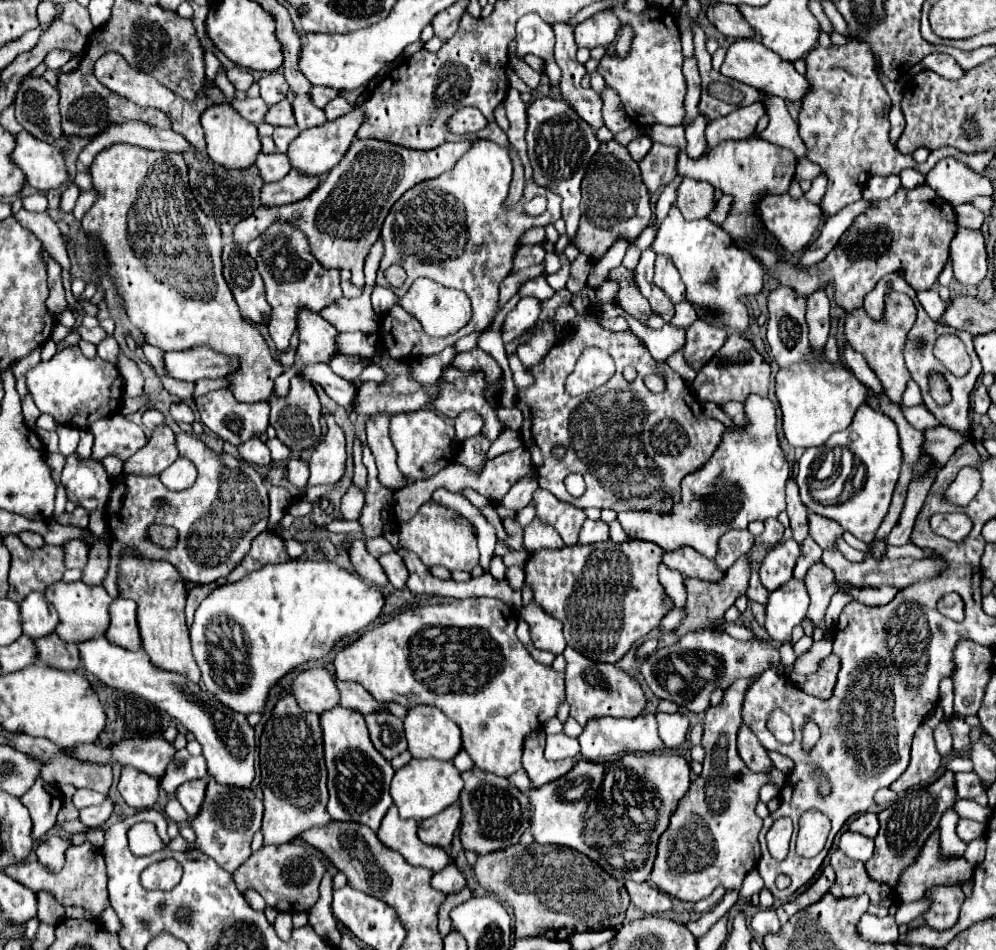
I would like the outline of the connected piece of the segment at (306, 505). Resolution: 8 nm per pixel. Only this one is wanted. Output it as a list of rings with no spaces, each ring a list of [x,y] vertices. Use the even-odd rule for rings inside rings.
[[[298,499],[297,502],[293,502],[288,508],[288,513],[294,518],[306,516],[310,513],[312,504],[310,502]]]

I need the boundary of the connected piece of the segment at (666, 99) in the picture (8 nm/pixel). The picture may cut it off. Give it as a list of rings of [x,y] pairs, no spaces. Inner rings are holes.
[[[614,6],[610,8],[622,24],[632,24],[634,28],[634,42],[632,42],[632,52],[628,58],[610,58],[610,56],[604,56],[600,66],[598,66],[598,72],[604,76],[606,84],[612,86],[620,98],[622,98],[622,104],[630,116],[630,120],[634,124],[638,124],[640,128],[646,128],[646,126],[654,126],[654,124],[664,124],[664,126],[678,126],[682,124],[684,120],[684,92],[686,92],[686,80],[684,80],[684,74],[682,74],[682,46],[680,46],[680,32],[678,32],[678,26],[676,26],[676,20],[672,20],[670,14],[662,16],[662,10],[658,8],[652,8],[652,10],[646,10],[642,14],[634,14],[630,10],[626,10],[624,6]]]

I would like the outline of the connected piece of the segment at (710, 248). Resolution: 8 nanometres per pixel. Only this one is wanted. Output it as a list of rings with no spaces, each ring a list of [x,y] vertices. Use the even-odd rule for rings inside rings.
[[[672,206],[658,228],[652,248],[658,254],[670,254],[674,266],[682,276],[682,282],[686,284],[688,302],[716,310],[716,322],[720,326],[728,326],[738,332],[744,332],[748,328],[750,316],[746,304],[740,300],[740,294],[758,294],[762,290],[764,268],[746,250],[736,248],[734,240],[720,226],[708,218],[688,222],[680,216],[680,210]]]

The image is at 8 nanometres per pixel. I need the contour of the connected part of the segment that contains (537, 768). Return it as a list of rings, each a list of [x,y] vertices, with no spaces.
[[[536,730],[532,734],[528,734],[526,742],[524,742],[524,756],[522,756],[522,764],[524,770],[528,772],[532,786],[540,788],[552,780],[558,780],[560,776],[568,774],[568,770],[574,766],[574,760],[558,760],[558,762],[550,762],[544,758],[544,730]]]

